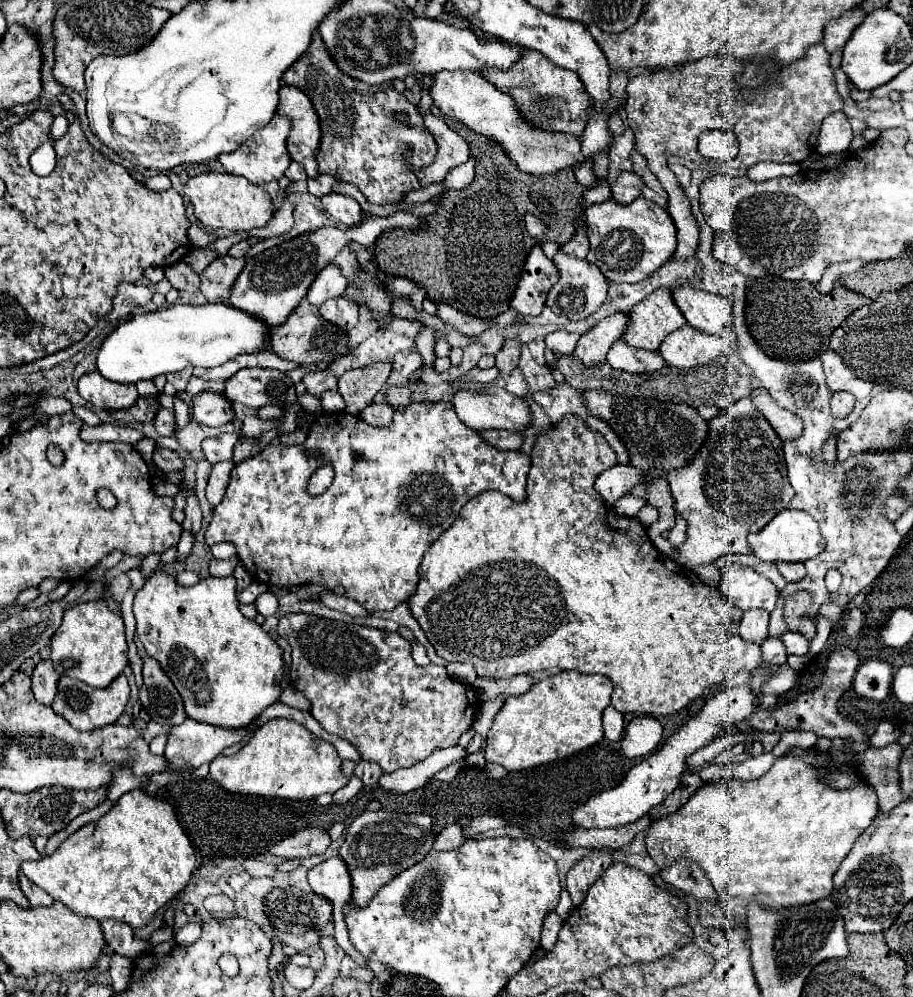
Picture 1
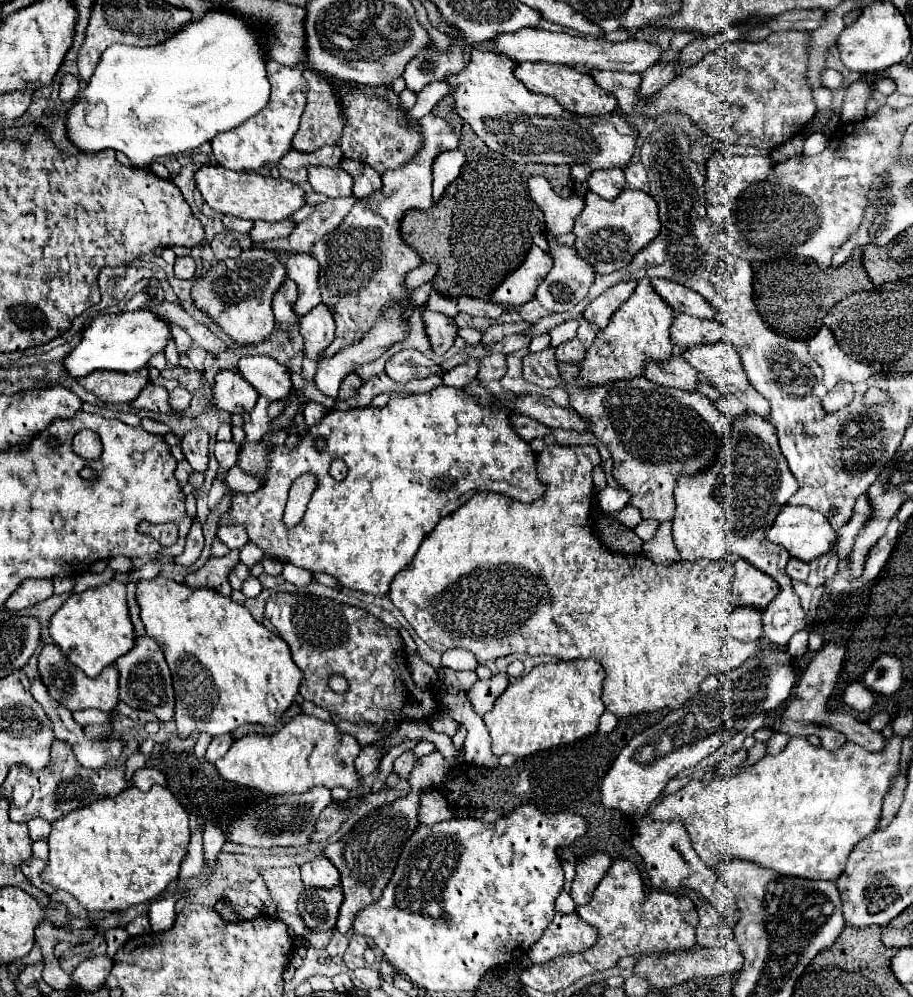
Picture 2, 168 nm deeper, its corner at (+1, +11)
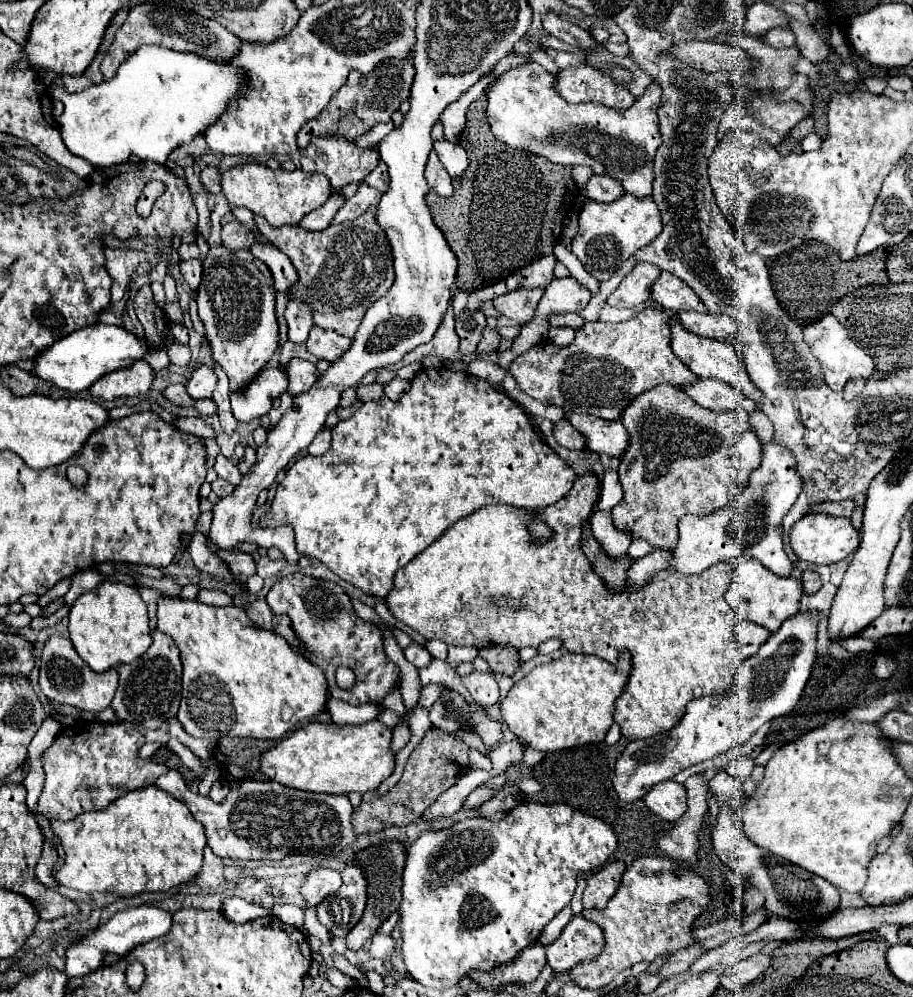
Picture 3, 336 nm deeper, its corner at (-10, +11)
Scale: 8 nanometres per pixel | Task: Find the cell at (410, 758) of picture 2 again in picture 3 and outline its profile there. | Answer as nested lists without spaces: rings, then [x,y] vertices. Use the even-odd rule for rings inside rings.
[[[430,728],[424,736],[424,740],[414,748],[414,752],[408,758],[408,764],[404,768],[402,778],[398,784],[384,796],[380,796],[376,790],[366,792],[362,796],[362,802],[358,808],[354,808],[352,814],[352,828],[358,834],[364,832],[378,832],[392,824],[410,824],[414,822],[424,810],[430,808],[430,804],[446,792],[468,768],[468,746],[460,740],[456,740],[452,734],[440,732],[436,728]]]

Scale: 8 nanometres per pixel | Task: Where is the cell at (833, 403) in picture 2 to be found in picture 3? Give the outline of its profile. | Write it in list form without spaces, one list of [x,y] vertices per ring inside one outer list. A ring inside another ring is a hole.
[[[863,378],[849,380],[846,382],[846,386],[844,386],[842,392],[843,398],[846,398],[846,400],[854,400],[854,398],[857,398],[862,393],[865,385],[866,380]]]

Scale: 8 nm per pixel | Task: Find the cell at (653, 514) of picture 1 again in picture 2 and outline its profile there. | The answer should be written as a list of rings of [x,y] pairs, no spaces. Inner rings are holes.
[[[625,506],[619,514],[607,514],[609,520],[613,522],[619,522],[621,526],[625,526],[627,530],[635,530],[635,526],[641,522],[641,514],[637,508],[633,506]]]

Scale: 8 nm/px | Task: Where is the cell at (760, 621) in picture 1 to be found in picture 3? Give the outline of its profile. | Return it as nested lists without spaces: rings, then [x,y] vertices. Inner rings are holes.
[[[738,620],[736,628],[734,628],[734,636],[736,636],[738,650],[742,652],[742,656],[744,658],[750,658],[752,654],[758,652],[758,646],[762,642],[766,642],[766,638],[770,636],[770,632],[764,626],[758,626],[754,622]]]

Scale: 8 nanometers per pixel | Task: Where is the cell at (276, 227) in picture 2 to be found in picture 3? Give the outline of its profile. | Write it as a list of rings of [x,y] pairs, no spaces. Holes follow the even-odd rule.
[[[332,194],[332,196],[326,200],[324,206],[320,206],[318,210],[306,214],[306,216],[300,220],[298,226],[304,228],[304,230],[312,230],[312,232],[316,232],[316,230],[326,230],[328,224],[330,224],[330,220],[334,218],[334,214],[338,212],[338,208],[342,206],[342,202],[344,202],[342,196]]]

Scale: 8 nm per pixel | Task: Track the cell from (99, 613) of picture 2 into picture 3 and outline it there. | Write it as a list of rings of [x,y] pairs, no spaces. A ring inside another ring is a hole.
[[[104,582],[98,588],[98,592],[84,592],[70,610],[70,640],[76,648],[76,652],[82,656],[82,660],[94,670],[94,672],[106,672],[122,662],[134,662],[140,658],[152,644],[150,628],[148,628],[148,610],[144,600],[140,598],[136,586],[124,584],[124,582]]]

